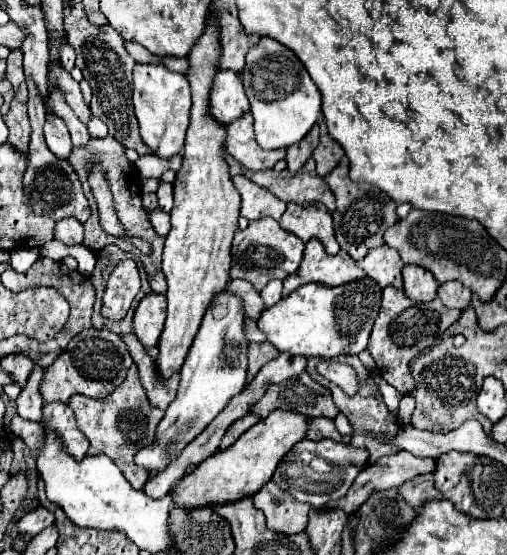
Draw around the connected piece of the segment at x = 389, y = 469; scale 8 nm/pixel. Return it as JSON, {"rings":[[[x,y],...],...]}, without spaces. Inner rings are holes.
{"rings":[[[409,452],[383,456],[379,458],[379,462],[363,468],[353,486],[347,490],[347,494],[339,502],[331,502],[329,506],[337,506],[343,508],[347,514],[353,514],[373,494],[373,490],[397,488],[403,482],[433,470],[435,470],[433,458],[419,458]]]}

